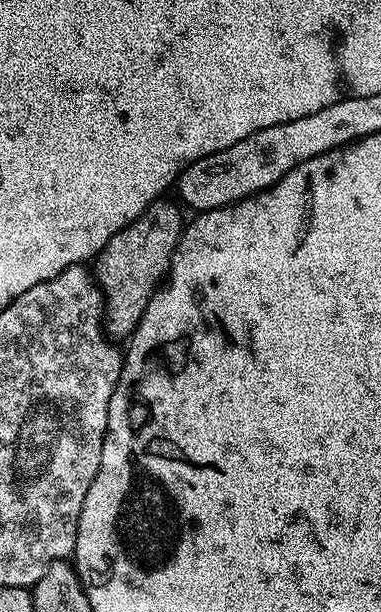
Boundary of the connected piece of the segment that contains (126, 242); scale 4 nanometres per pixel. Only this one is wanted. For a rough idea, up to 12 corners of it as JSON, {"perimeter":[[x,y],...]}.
{"perimeter":[[155,199],[93,260],[104,331],[129,340],[184,226]]}

